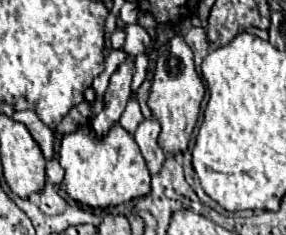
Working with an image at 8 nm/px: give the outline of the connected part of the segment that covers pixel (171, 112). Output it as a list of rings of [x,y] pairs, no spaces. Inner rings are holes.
[[[176,35],[174,39],[170,39],[170,49],[156,59],[156,71],[150,87],[150,97],[148,97],[148,107],[152,109],[154,119],[158,119],[162,125],[158,145],[166,153],[176,155],[186,151],[194,125],[198,121],[202,99],[204,99],[204,83],[194,69],[192,51],[184,43],[182,35]]]

